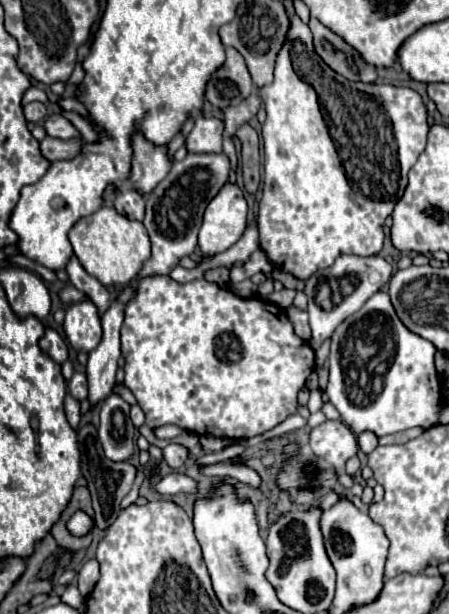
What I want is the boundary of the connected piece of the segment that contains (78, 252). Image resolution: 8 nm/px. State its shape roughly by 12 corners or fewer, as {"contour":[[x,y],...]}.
{"contour":[[114,207],[68,233],[102,285],[128,285],[150,259],[140,221]]}

